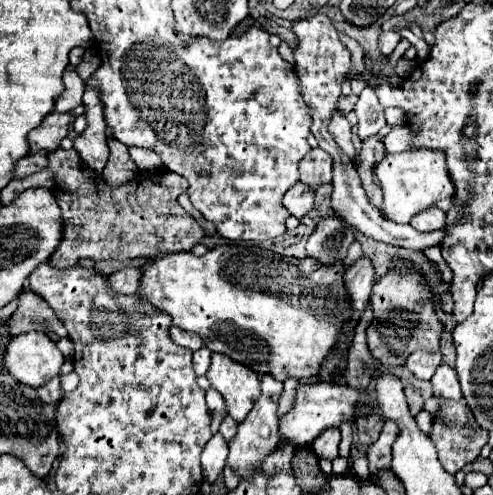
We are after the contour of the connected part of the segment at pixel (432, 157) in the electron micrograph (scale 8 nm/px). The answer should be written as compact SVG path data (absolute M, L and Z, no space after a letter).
M408 149L402 153L386 153L386 157L376 165L376 179L382 187L382 209L380 213L394 223L408 223L412 215L432 207L436 201L450 199L454 195L454 185L444 167L442 151L428 149Z

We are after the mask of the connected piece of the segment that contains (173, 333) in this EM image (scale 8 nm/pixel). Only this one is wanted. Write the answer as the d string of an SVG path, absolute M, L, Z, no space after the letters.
M172 325L172 329L170 329L170 337L172 337L172 341L174 341L176 345L186 347L186 349L190 349L190 351L198 351L198 349L204 345L202 339L200 339L200 335L190 333L190 331L184 331L184 329L176 327L176 325Z

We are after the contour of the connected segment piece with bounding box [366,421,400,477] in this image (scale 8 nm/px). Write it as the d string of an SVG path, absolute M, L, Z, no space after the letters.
M386 421L378 441L368 447L366 455L368 455L368 467L370 467L372 477L376 475L376 471L380 471L380 467L392 469L392 443L396 435L400 435L400 429L396 427L396 423Z

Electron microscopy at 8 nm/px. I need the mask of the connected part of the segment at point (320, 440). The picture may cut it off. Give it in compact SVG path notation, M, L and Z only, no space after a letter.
M336 427L320 433L314 443L312 443L312 451L316 453L318 459L328 459L334 461L338 457L338 443L340 443L340 431Z

